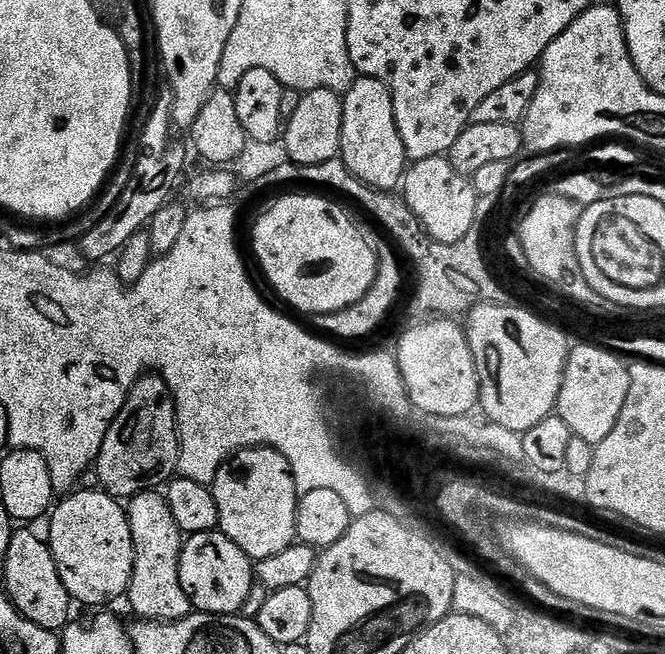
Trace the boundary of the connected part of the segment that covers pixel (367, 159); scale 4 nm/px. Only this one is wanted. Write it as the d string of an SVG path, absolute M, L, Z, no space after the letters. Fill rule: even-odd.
M360 76L353 80L351 88L343 93L342 99L344 109L339 159L370 187L380 188L383 192L399 189L409 159L398 134L390 90L381 80Z

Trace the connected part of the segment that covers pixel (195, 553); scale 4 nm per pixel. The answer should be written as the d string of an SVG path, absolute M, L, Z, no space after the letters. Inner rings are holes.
M203 532L185 539L180 555L180 577L182 590L186 590L195 611L215 616L235 616L252 589L254 564L241 548L226 538L224 532Z

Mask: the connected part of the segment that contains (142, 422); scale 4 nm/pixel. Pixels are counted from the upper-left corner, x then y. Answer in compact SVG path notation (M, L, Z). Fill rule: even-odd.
M145 374L136 381L136 385L128 392L122 410L106 430L102 450L96 455L94 465L94 471L99 476L99 487L109 496L117 498L131 498L140 492L159 489L161 486L167 485L168 481L177 475L179 457L180 431L176 421L176 400L163 376Z

